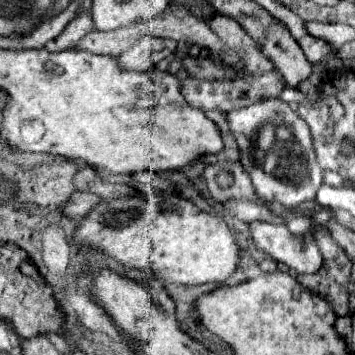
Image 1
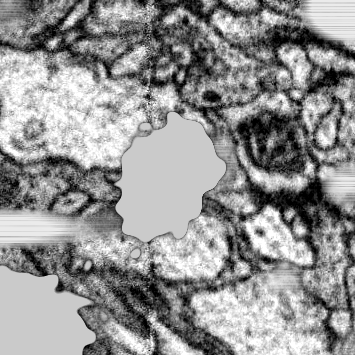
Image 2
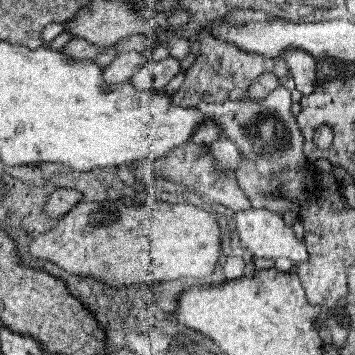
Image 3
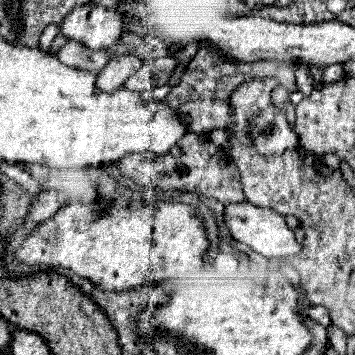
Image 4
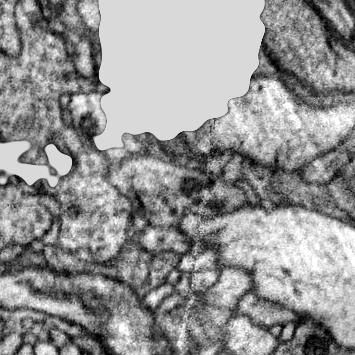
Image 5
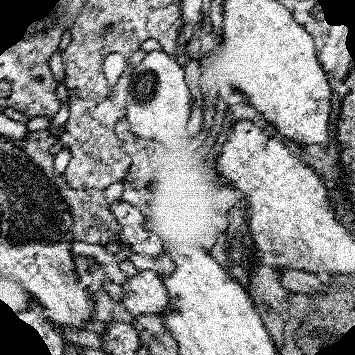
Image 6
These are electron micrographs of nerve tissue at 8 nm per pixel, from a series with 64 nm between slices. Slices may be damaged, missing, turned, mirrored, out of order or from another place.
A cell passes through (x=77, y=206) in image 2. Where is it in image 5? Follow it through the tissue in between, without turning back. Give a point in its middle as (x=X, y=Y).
(x=320, y=169)

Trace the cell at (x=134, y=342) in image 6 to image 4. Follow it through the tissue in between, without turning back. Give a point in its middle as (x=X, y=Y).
(x=97, y=27)

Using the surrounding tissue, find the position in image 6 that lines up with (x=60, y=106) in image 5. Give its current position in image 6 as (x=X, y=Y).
(x=144, y=44)

